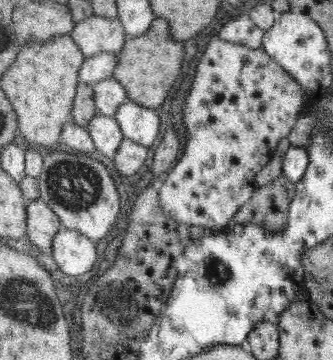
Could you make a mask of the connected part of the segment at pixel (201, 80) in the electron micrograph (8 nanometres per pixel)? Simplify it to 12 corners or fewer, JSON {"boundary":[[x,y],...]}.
{"boundary":[[216,35],[157,183],[174,222],[232,225],[305,111],[262,48]]}

